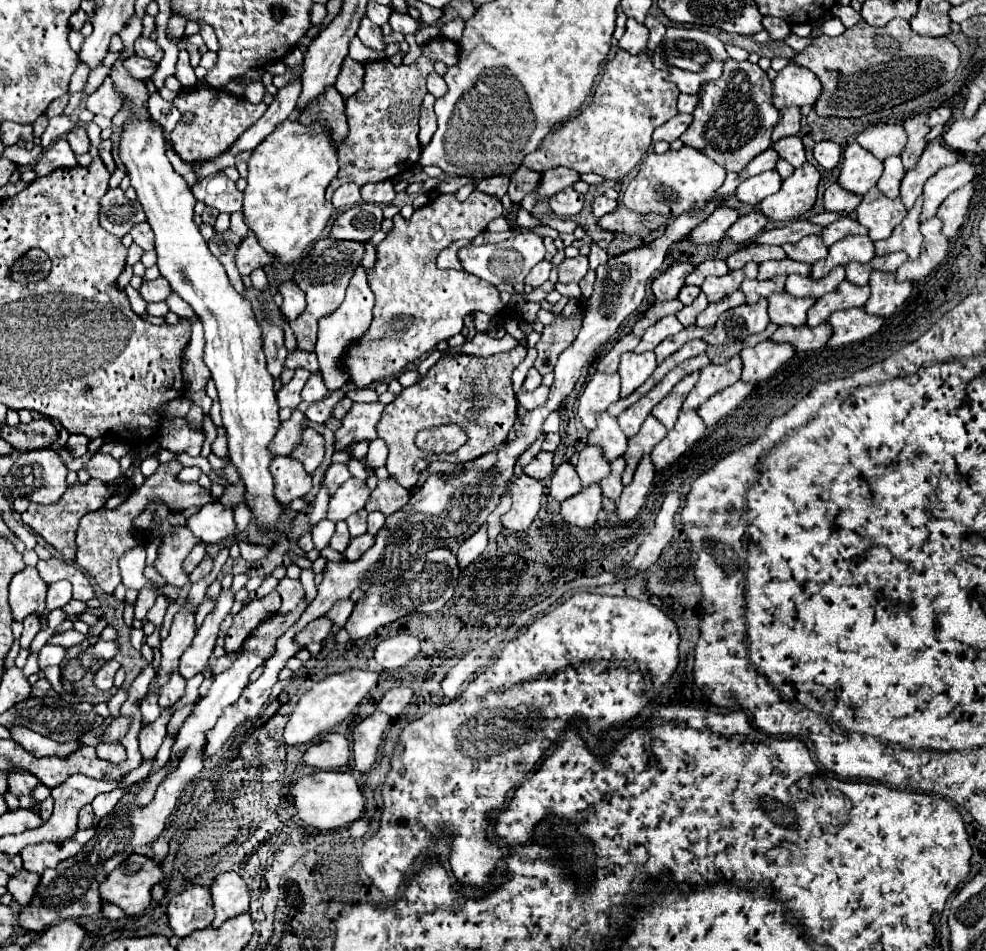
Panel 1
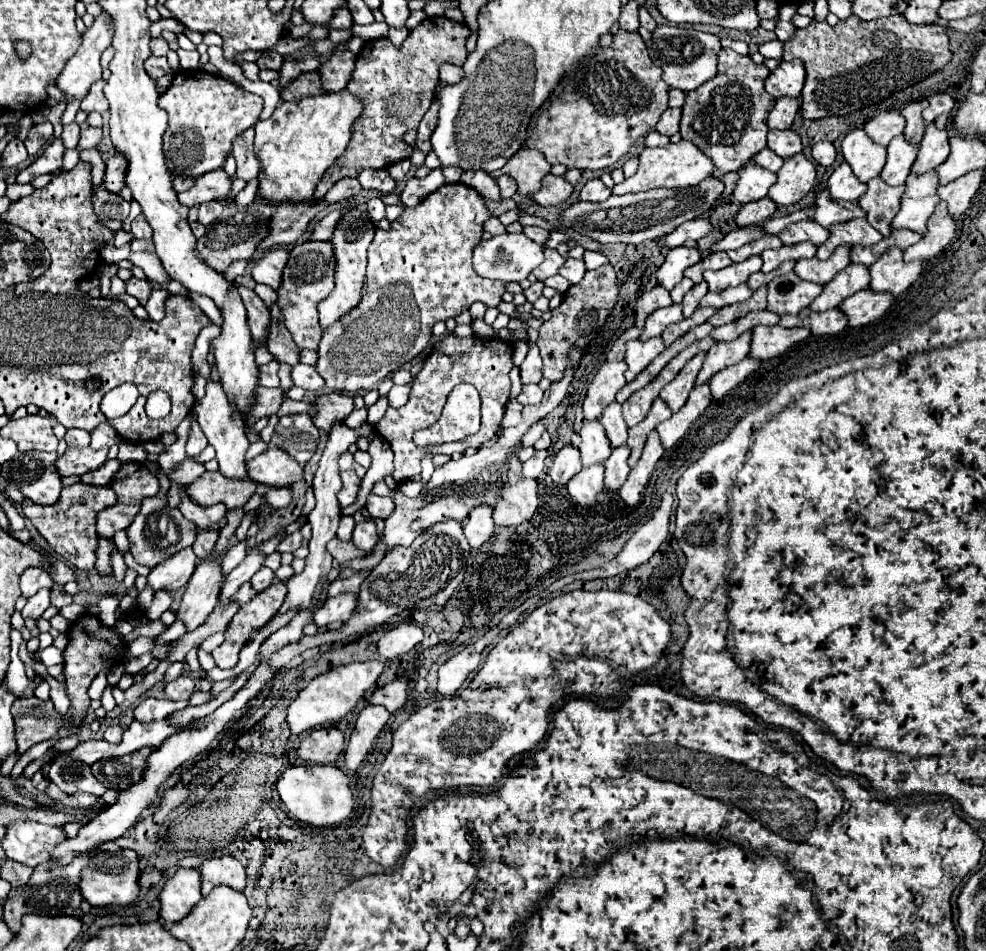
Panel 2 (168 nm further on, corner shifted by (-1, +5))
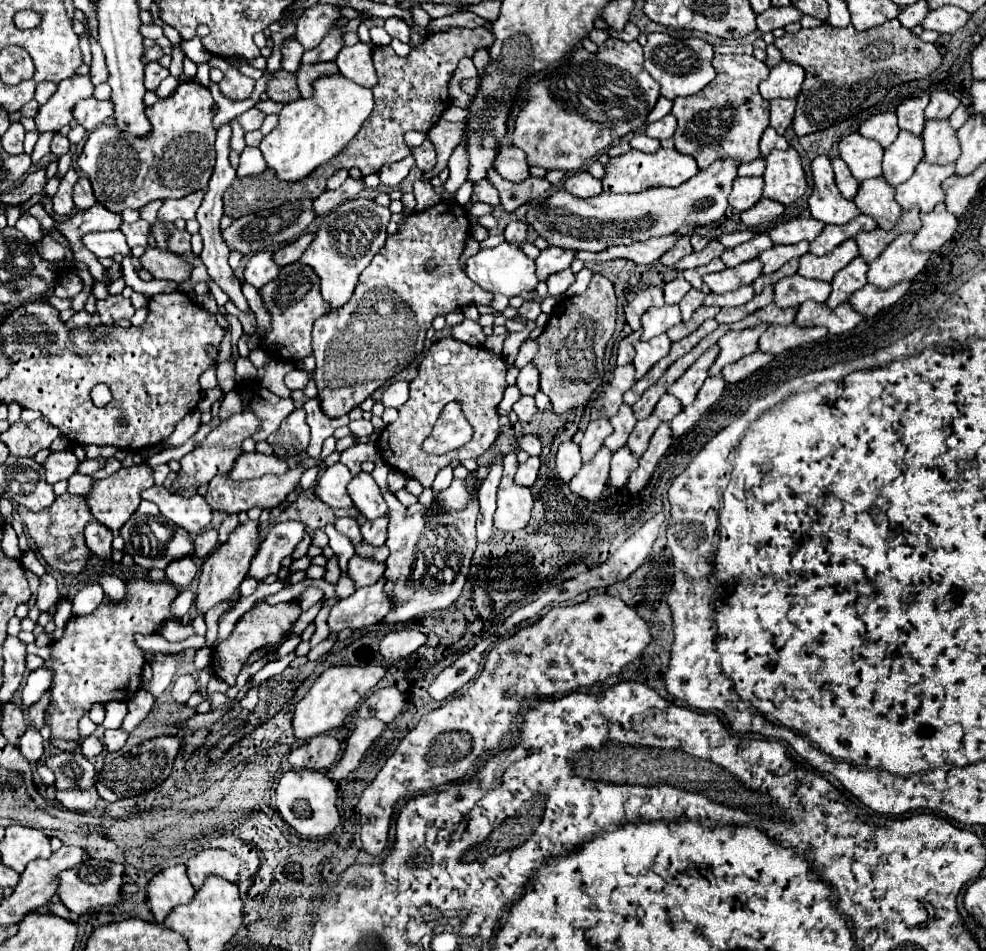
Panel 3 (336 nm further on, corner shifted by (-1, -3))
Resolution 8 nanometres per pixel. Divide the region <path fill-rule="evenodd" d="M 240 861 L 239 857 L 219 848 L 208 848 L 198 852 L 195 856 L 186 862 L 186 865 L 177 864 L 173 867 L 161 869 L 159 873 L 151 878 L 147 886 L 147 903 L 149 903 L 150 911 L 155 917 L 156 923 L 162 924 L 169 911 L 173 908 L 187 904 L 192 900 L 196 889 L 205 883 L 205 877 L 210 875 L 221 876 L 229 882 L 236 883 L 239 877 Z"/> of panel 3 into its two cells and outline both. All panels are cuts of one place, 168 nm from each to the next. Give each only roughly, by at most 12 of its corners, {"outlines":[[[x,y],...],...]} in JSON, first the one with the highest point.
{"outlines":[[[219,848],[198,852],[186,862],[193,888],[205,877],[236,883],[239,857]],[[186,865],[161,869],[147,886],[156,923],[192,900]]]}

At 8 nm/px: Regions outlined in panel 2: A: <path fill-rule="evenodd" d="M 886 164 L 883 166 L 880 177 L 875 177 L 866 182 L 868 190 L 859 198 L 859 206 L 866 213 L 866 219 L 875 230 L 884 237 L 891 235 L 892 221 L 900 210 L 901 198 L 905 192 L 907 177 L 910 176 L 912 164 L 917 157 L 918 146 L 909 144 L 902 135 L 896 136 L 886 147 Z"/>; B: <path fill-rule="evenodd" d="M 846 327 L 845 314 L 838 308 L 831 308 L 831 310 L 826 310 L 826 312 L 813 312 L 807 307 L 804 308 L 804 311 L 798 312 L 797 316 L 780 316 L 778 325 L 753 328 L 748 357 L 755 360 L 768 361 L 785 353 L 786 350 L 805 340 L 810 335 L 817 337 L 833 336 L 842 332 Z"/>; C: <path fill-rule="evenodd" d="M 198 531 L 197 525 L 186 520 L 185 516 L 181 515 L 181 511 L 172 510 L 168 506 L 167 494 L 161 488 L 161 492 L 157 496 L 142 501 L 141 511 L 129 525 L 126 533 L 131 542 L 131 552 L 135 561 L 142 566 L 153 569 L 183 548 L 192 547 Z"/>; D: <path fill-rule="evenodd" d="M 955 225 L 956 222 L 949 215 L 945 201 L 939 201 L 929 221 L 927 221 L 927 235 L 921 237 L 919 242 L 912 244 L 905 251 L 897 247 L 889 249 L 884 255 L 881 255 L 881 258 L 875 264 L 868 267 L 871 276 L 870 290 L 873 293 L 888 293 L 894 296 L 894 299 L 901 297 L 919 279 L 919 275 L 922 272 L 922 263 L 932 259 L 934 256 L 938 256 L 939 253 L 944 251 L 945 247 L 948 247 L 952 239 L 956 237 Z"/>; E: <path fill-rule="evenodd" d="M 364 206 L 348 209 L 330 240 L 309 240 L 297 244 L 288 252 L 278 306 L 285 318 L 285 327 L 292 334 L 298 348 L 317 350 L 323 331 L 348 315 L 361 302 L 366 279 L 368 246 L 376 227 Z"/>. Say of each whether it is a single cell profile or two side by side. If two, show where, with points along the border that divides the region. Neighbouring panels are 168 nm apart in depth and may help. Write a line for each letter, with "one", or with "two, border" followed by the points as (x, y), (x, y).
A: two, border (879, 177), (889, 185), (903, 185)
B: two, border (778, 325), (786, 328), (806, 327), (810, 334)
C: one
D: two, border (902, 251), (901, 254), (904, 261), (920, 260), (922, 262)
E: two, border (329, 241), (335, 253), (335, 282), (332, 291), (317, 305), (317, 318), (322, 331)

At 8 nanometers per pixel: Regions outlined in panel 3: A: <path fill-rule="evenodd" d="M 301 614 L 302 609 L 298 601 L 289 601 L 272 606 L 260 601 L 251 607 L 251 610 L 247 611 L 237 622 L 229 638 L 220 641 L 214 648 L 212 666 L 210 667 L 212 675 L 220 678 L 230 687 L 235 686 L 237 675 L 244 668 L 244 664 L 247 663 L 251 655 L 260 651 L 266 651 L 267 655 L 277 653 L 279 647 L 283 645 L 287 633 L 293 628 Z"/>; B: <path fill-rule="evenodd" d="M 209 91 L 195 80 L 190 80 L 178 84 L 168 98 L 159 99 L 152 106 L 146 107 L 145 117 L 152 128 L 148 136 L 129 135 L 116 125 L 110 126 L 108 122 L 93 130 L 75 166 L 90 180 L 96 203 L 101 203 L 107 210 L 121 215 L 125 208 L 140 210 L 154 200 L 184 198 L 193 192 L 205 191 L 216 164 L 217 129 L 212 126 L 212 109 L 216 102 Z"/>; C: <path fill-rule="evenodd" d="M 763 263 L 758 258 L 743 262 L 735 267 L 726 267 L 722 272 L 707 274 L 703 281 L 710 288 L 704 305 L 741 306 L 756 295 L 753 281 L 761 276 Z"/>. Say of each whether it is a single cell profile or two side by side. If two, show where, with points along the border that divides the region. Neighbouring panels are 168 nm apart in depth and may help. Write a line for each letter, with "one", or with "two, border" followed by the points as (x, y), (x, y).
A: one
B: one
C: two, border (751, 285), (740, 285), (723, 293), (710, 293)

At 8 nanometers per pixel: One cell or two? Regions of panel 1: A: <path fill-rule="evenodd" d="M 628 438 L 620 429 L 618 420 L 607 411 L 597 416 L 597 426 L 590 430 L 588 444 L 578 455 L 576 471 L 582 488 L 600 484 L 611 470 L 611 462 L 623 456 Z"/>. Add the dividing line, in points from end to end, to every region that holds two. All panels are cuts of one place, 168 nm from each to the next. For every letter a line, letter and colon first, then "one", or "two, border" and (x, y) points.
A: two, border (588, 444), (598, 446), (602, 450), (603, 456), (610, 462)

